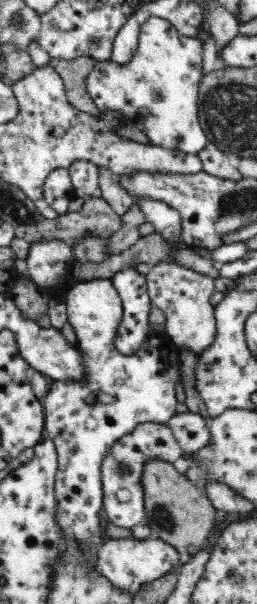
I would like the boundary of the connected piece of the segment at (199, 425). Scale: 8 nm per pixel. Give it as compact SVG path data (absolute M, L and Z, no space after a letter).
M181 414L173 416L169 422L169 428L173 430L173 436L177 438L179 446L185 450L187 456L193 456L197 450L207 448L211 442L211 432L207 428L207 420L199 414Z

